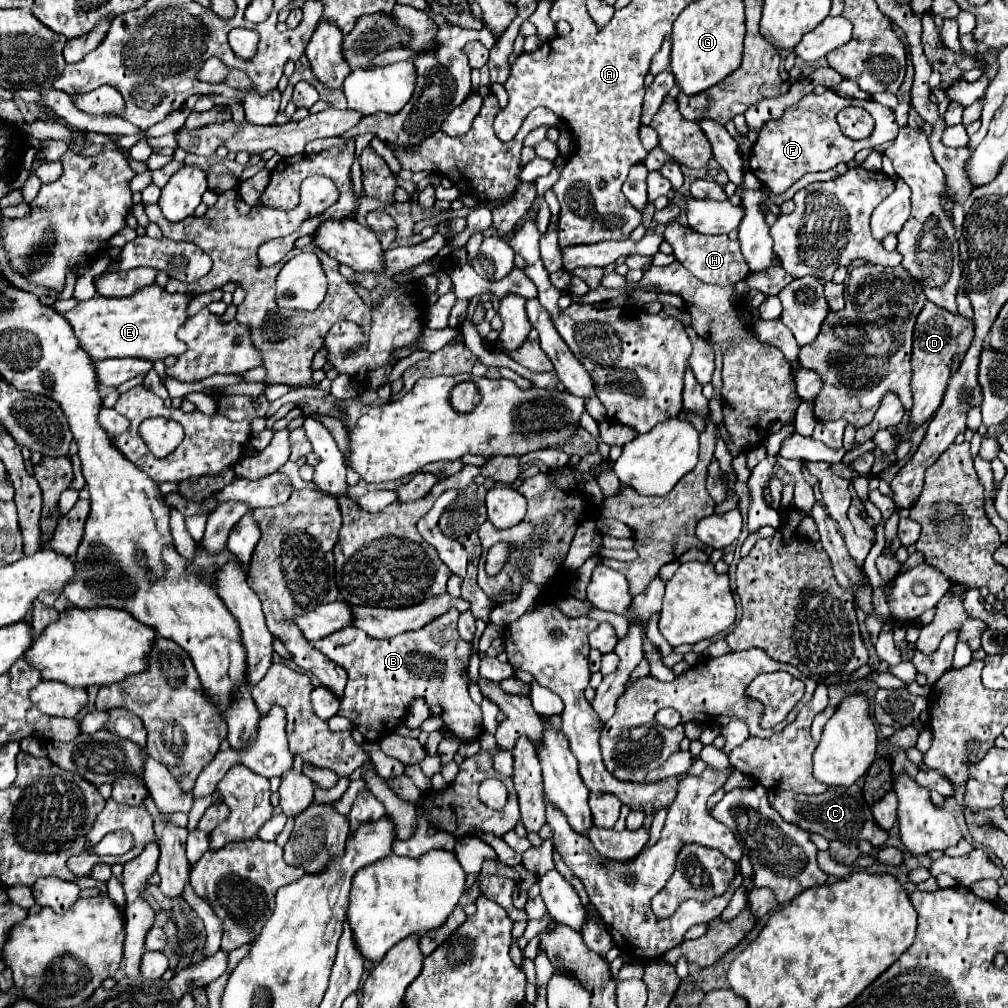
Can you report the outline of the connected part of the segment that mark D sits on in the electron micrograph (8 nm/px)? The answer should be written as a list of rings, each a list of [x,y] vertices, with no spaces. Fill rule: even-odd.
[[[926,300],[914,326],[914,348],[912,348],[914,406],[910,410],[912,426],[920,426],[922,422],[930,420],[932,414],[938,410],[942,396],[946,392],[946,384],[950,380],[952,360],[954,356],[964,356],[968,352],[972,338],[974,338],[974,322],[970,318],[948,312],[946,308],[940,308],[930,300]]]

